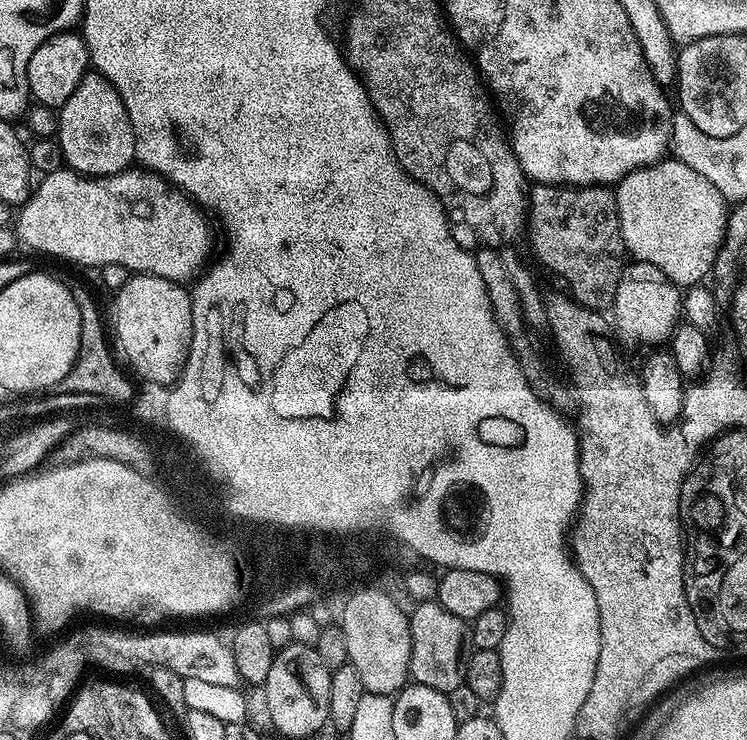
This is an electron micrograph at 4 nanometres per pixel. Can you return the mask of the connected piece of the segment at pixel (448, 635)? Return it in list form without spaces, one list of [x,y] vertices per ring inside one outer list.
[[[435,599],[417,603],[415,607],[416,609],[411,609],[408,618],[410,642],[412,643],[410,666],[408,667],[409,677],[417,684],[430,686],[430,690],[438,690],[447,694],[450,690],[454,690],[454,686],[464,683],[464,669],[466,667],[466,651],[464,652],[464,644],[466,648],[466,621],[454,614],[450,614],[450,610],[446,610]]]

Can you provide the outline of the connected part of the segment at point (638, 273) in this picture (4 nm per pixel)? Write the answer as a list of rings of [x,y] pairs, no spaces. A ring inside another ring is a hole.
[[[633,261],[625,265],[618,278],[610,312],[616,315],[614,328],[621,341],[667,345],[682,320],[682,292],[652,263]]]

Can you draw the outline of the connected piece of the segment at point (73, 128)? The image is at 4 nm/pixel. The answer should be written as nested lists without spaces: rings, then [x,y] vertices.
[[[89,70],[78,82],[78,90],[66,98],[66,102],[58,109],[60,125],[55,139],[60,146],[63,163],[73,172],[81,172],[84,176],[113,176],[119,172],[127,172],[136,160],[136,135],[130,122],[130,114],[126,114],[126,106],[114,90],[114,86],[104,76],[95,70]]]

